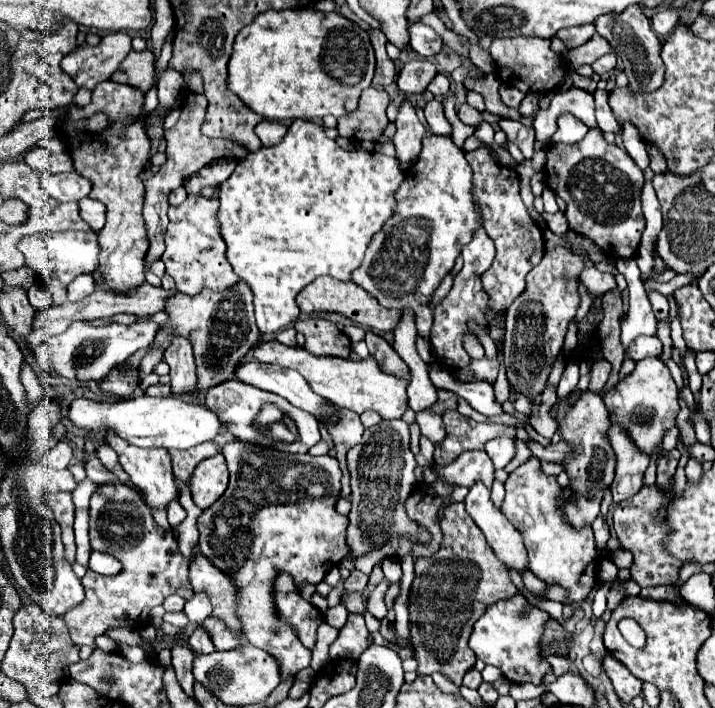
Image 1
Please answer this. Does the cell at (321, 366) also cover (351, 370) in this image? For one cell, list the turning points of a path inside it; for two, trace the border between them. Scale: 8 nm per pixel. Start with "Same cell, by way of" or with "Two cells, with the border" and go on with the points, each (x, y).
Same cell, by way of (336, 369)

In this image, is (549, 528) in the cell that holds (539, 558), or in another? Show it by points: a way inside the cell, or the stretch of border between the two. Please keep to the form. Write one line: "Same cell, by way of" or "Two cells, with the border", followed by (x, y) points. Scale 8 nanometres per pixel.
Same cell, by way of (547, 543)

